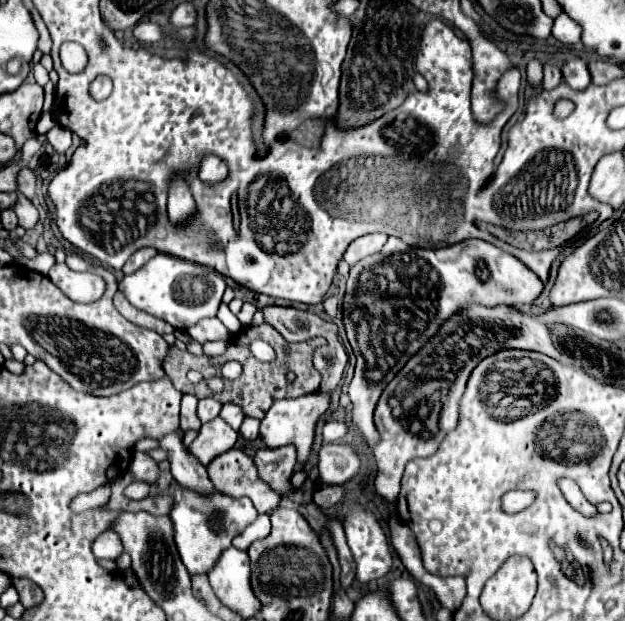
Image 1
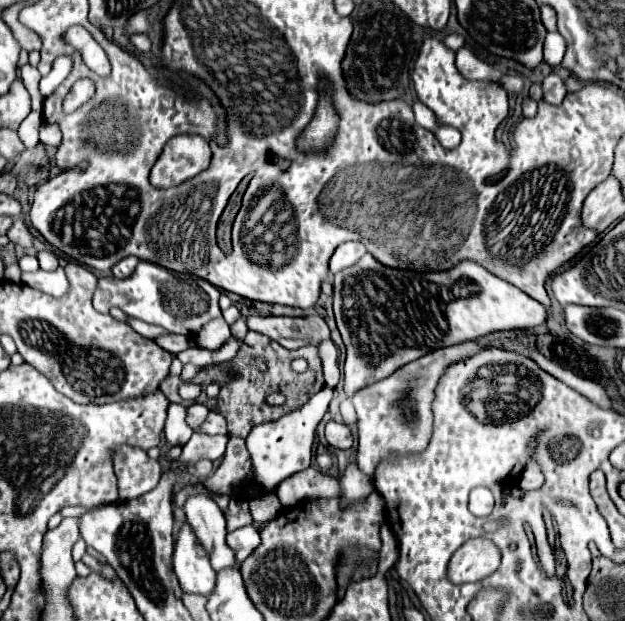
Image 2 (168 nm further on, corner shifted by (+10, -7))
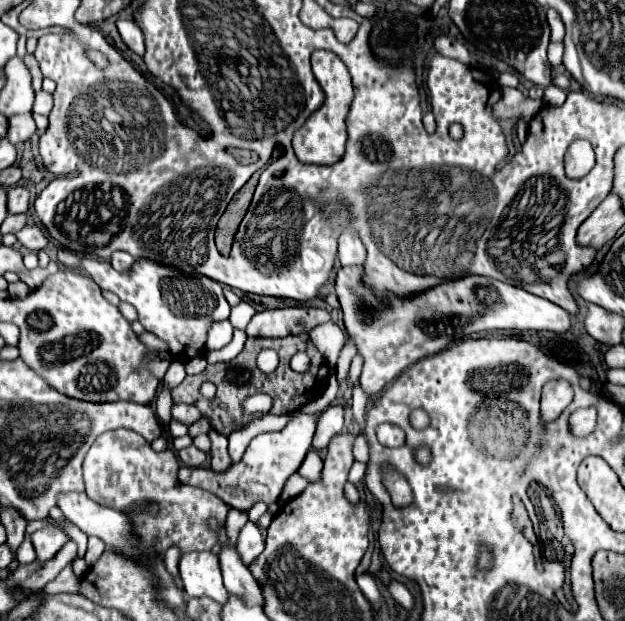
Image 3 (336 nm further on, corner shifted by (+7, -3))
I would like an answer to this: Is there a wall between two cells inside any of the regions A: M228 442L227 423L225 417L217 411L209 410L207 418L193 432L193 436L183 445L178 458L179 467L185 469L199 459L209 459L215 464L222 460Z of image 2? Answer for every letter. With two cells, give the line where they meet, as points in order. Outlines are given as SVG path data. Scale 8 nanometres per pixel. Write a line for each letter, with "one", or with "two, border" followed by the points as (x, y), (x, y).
A: two, border (195, 431), (207, 434), (224, 433), (226, 435)

